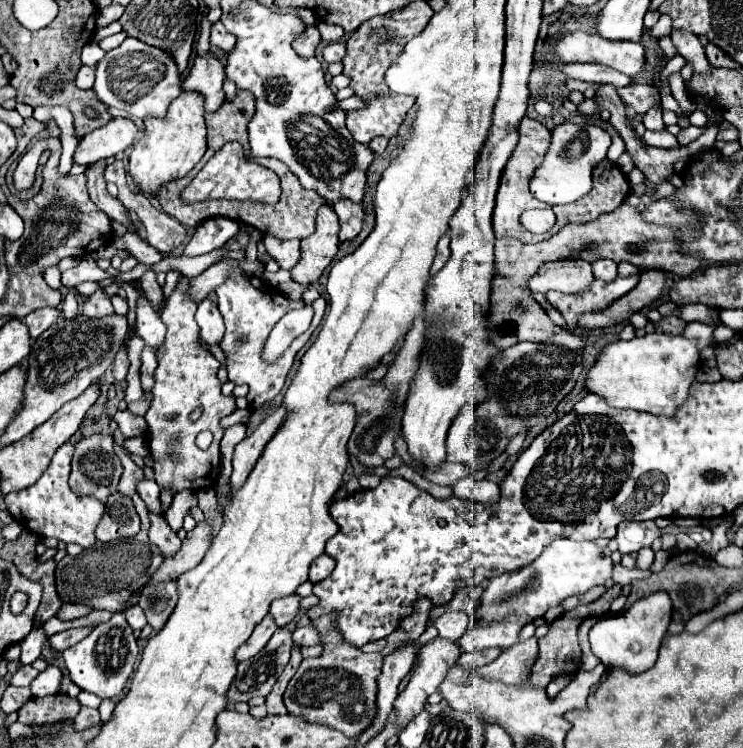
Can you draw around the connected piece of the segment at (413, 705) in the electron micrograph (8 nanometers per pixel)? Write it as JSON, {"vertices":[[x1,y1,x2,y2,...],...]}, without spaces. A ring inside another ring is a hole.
{"vertices":[[441,637,433,639,429,645,423,647,421,657,419,657,419,663,417,663,417,667,413,669,413,675,411,675,411,679,409,679,405,691,401,691,401,693,397,695,397,699,395,699,395,703,393,703,393,711,395,711,395,717,397,717,399,729,405,729,407,723,411,723,411,721,425,709,427,697,429,697,429,695,437,689,437,685,443,681,443,677,447,675,449,667,451,667,453,663,457,663,459,655,461,655,459,645,455,645,455,643,451,643,451,641,445,641,445,639,441,639]]}

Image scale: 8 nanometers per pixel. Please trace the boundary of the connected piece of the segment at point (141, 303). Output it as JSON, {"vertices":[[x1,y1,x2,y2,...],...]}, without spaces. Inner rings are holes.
{"vertices":[[143,295,137,297,137,333,155,351,159,349,159,345,165,339,165,325,161,321,161,317,159,317,159,313,155,313,151,303,147,303,147,299]]}

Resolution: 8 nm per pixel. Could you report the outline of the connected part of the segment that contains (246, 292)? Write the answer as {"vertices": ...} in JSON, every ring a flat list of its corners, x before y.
{"vertices":[[231,271,229,279,225,283,221,283,217,289,217,303,219,303,219,311,225,319,225,335,223,339,219,341,219,347,223,349,225,353,225,367,227,367,227,373,229,373,229,381,233,381,235,385,249,385,249,393,247,393,247,401,249,401,249,407,251,409,257,409,261,407,263,403,271,401,273,397,279,395,279,391,283,389,285,381,287,381,287,375,293,367,293,361,295,361,295,355,297,351,309,341,311,333,317,329,317,325,321,323,323,319,323,313,325,313,325,299,319,297,311,303,311,307,315,309,315,315,313,315,313,323,311,327,299,337,295,339,287,351,277,359,277,363,265,363,261,359,263,355,263,345,271,333,271,329,275,327,275,323,291,309,295,307,303,307,305,303,303,301,289,301,287,297,283,297,279,293,279,289,275,289,273,285,269,285,267,281,263,281,261,277,251,277,243,271]]}

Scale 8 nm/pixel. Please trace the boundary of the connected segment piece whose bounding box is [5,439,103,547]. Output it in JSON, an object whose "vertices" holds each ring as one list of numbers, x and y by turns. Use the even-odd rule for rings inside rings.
{"vertices":[[73,439,67,441,63,447,59,447,59,451,53,455,51,465,47,467,47,471,41,475,41,479,31,485,29,489,21,489,17,493,9,493,5,497,7,509,13,515,13,519,23,525,29,527,31,531,35,531,37,535,43,537,57,537,59,541,65,543,79,543,81,547,93,547,95,539,95,527,99,523,99,519,103,517,103,503,99,503,97,499,91,497,81,497,75,495,69,487,69,469,71,469,71,455,73,455]]}

